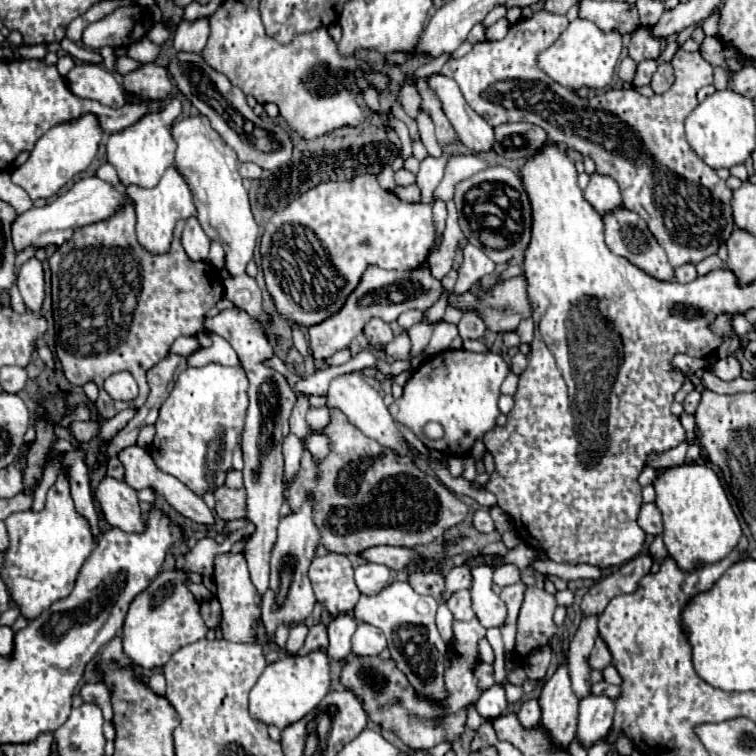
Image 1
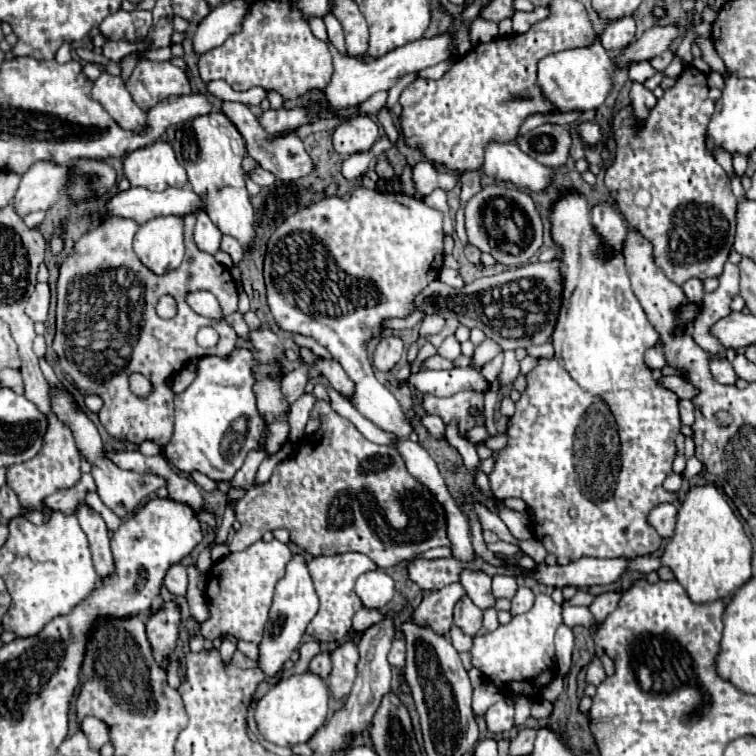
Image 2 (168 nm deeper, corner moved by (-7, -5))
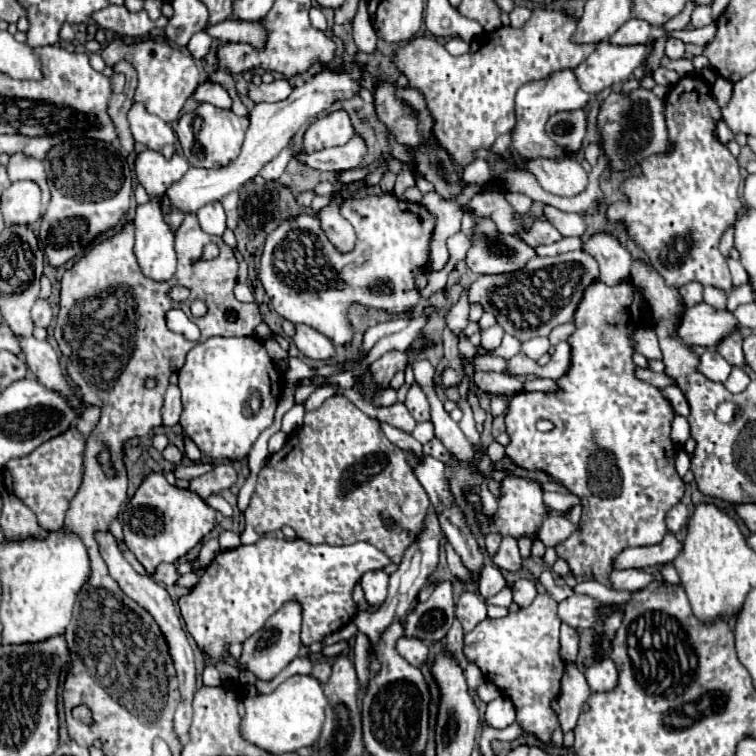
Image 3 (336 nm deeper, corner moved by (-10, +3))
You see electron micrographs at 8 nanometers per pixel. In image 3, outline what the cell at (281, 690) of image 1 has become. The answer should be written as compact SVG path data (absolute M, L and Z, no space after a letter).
M293 675L283 681L271 695L247 697L247 711L241 719L241 735L259 749L275 755L293 753L301 747L311 747L317 743L323 721L327 697L323 685L311 675Z

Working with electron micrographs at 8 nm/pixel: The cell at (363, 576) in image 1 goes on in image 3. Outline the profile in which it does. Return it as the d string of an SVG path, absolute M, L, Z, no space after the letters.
M367 571L361 577L361 585L365 591L365 601L369 607L377 609L379 605L383 605L383 601L387 599L387 585L389 585L389 575L383 571Z

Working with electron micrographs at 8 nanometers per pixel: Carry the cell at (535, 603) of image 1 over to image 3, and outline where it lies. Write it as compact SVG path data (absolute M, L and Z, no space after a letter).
M539 593L529 607L523 607L519 613L509 613L503 619L487 617L463 639L463 653L467 661L475 663L485 679L497 685L497 689L513 701L521 731L535 735L543 743L549 743L553 731L559 727L559 719L551 709L551 703L559 697L559 683L565 669L565 661L559 657L559 625L561 621L557 619L557 601L551 599L547 593Z

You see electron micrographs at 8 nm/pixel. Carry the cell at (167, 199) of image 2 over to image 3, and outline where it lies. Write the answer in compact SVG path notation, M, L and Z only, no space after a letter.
M351 65L347 69L347 73L337 73L333 69L327 69L327 71L311 77L301 87L295 87L293 93L285 101L257 103L251 111L251 125L247 129L245 143L243 143L243 149L241 149L239 157L235 161L231 161L231 165L225 165L225 167L219 167L219 169L189 167L187 175L167 189L167 195L171 197L171 203L177 209L195 213L199 207L203 207L211 201L221 201L221 197L225 197L227 193L237 191L241 185L251 181L261 171L261 167L265 163L269 163L273 157L277 157L283 147L287 147L287 143L291 141L291 137L297 133L297 129L303 123L307 123L311 117L317 117L331 103L357 95L359 89L361 89L359 75L361 75L361 69L357 65Z

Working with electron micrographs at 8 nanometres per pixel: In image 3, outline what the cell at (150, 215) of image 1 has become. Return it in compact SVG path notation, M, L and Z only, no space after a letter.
M157 201L137 207L135 215L135 257L147 279L169 281L175 273L175 235L163 221Z

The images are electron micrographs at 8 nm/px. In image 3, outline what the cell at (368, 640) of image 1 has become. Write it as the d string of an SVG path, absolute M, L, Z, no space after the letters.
M405 639L397 641L397 651L403 659L407 659L413 667L423 667L429 661L429 647L419 639Z

